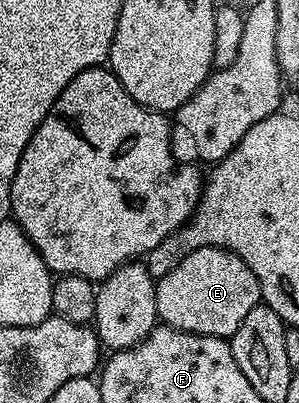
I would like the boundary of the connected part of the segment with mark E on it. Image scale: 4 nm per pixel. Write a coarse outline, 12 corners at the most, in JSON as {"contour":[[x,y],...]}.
{"contour":[[215,246],[156,282],[159,319],[229,340],[261,302],[240,256]]}

